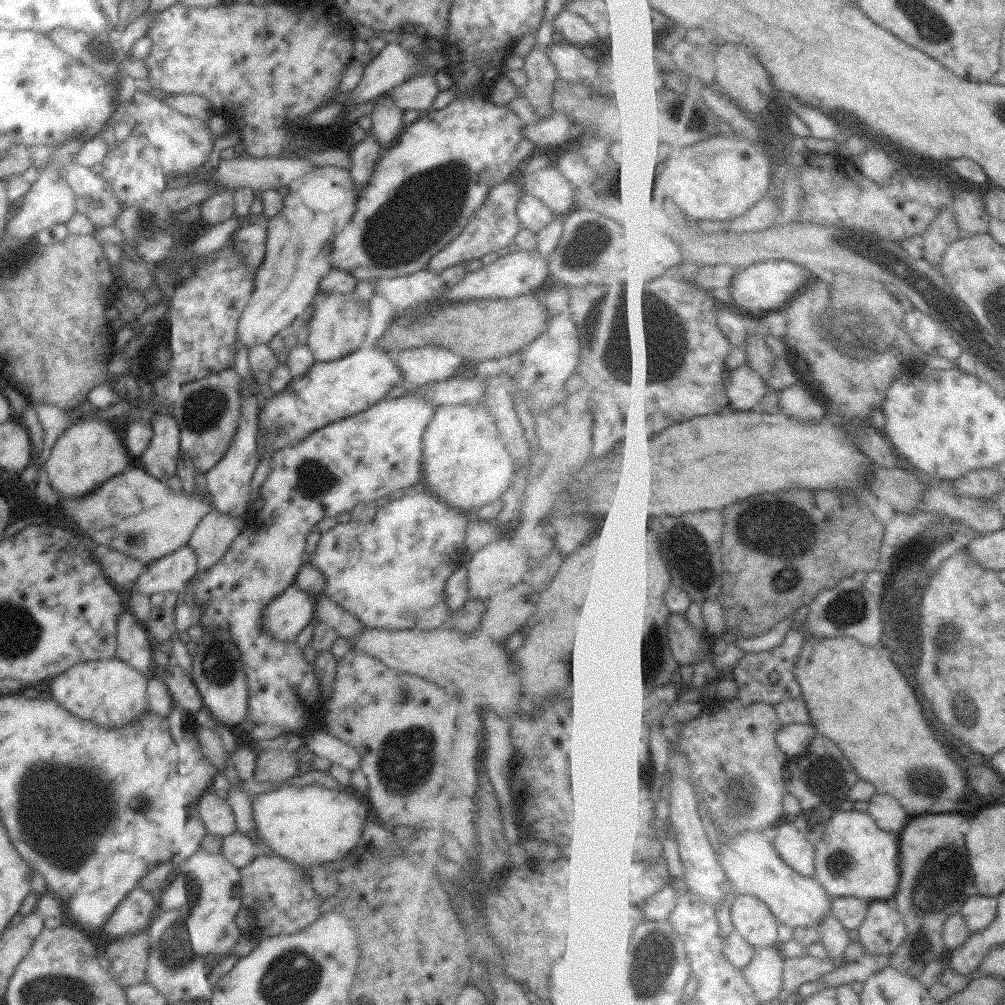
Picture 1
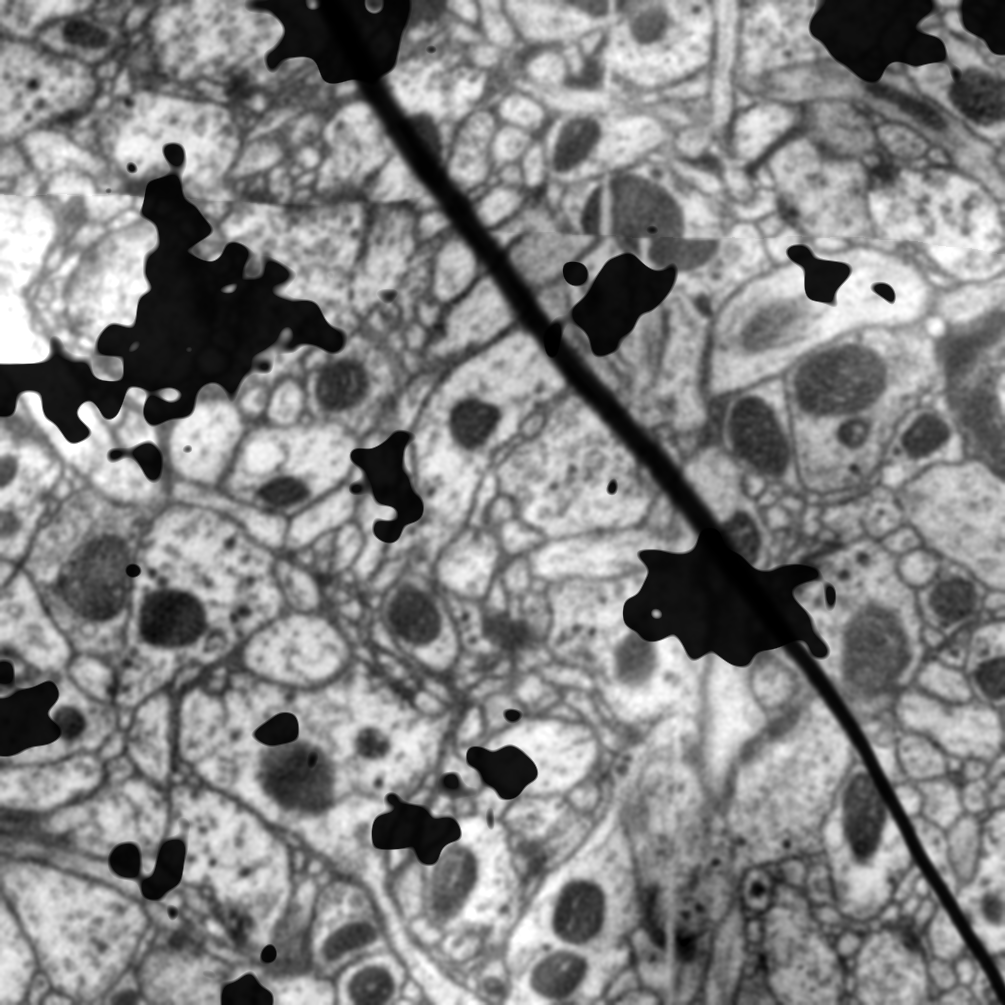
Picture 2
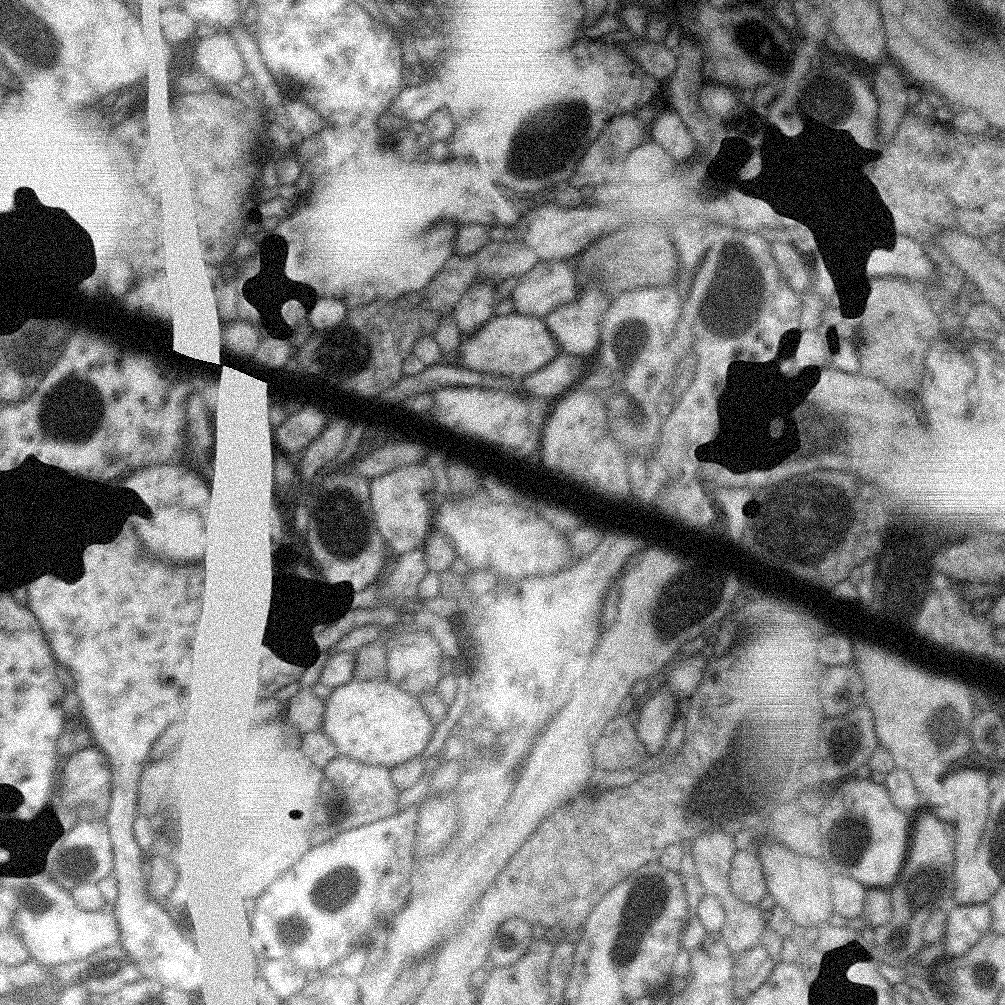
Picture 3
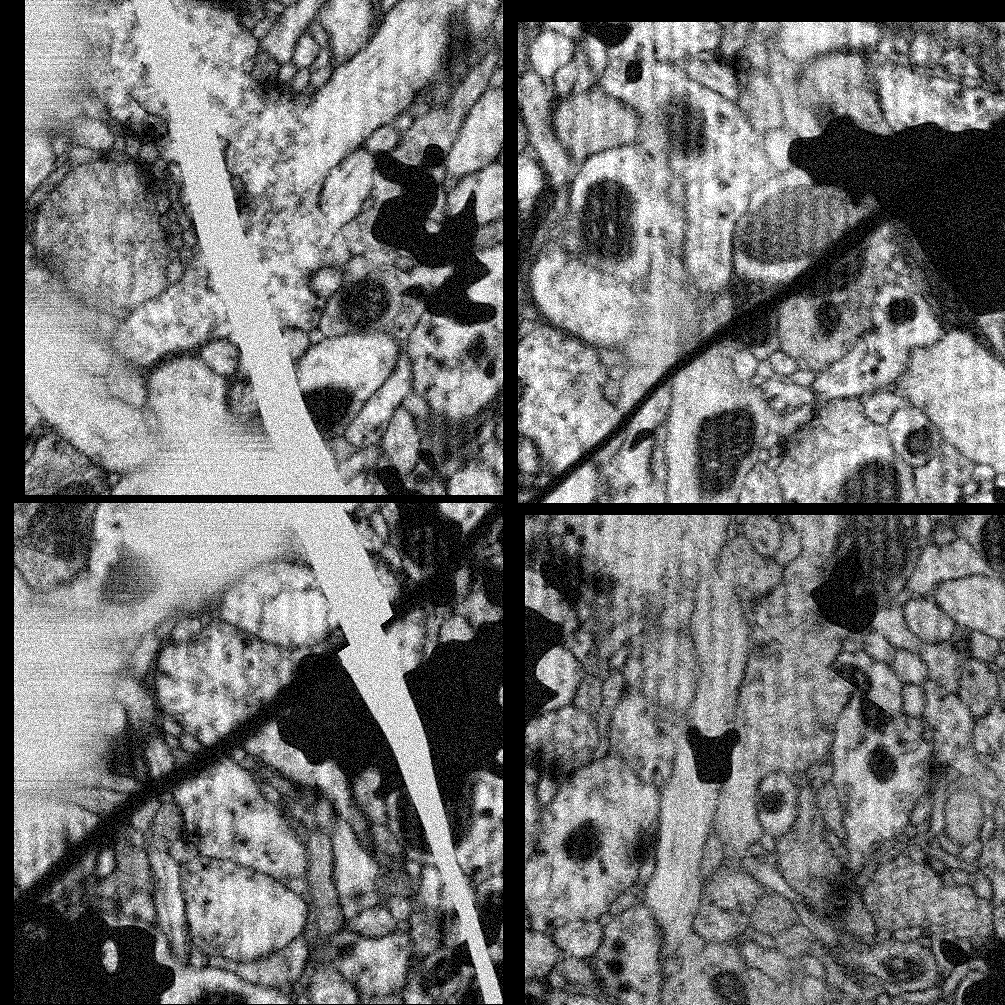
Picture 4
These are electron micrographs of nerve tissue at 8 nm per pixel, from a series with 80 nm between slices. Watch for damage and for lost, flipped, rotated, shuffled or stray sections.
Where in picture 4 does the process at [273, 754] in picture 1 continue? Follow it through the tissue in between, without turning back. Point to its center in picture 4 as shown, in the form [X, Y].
[477, 608]

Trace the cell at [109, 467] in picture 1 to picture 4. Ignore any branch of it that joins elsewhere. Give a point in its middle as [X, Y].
[191, 401]

